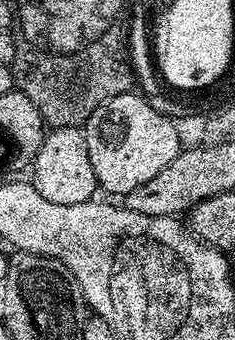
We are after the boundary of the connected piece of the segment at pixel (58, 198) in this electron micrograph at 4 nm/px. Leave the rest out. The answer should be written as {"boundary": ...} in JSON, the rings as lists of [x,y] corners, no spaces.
{"boundary":[[[57,126],[44,135],[42,148],[31,159],[30,181],[50,204],[82,204],[93,201],[98,187],[94,168],[90,165],[90,152],[86,152],[84,131],[78,126]]]}

